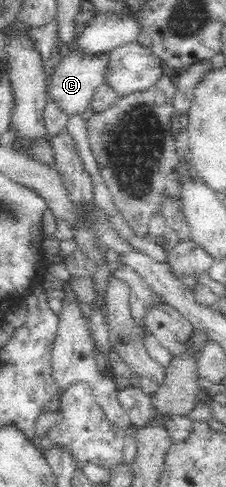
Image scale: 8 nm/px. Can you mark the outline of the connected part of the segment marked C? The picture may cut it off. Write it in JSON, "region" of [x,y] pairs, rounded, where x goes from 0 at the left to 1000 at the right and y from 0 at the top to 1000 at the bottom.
{"region":[[[354,113],[257,119],[212,158],[208,193],[288,236],[363,236],[412,199],[412,187],[456,172],[473,117],[372,121]]]}

